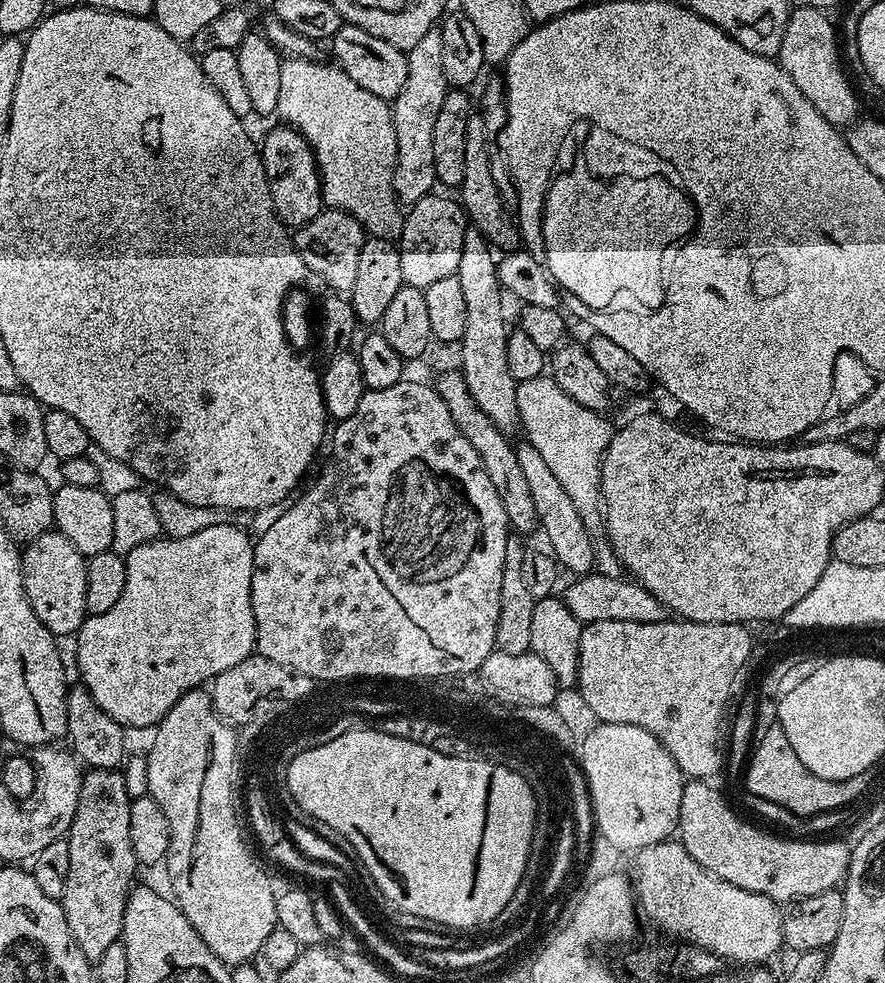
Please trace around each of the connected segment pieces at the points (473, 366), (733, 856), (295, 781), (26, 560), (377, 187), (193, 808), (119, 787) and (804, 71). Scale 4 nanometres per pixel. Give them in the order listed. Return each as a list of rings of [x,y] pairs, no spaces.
[[[468,227],[456,271],[466,305],[466,334],[462,334],[458,345],[458,371],[482,414],[486,414],[486,418],[490,418],[490,422],[494,422],[501,432],[508,434],[512,427],[520,424],[516,397],[518,382],[510,374],[510,366],[506,366],[510,325],[504,321],[504,291],[496,274],[497,263],[495,253],[482,233],[474,227]]]
[[[695,778],[685,783],[678,825],[679,843],[707,872],[734,886],[742,886],[742,890],[762,894],[777,902],[810,898],[843,885],[850,855],[847,843],[832,840],[836,838],[783,840],[780,836],[771,836],[736,816],[735,810],[724,801],[723,794],[710,785]]]
[[[357,726],[349,733],[341,734],[322,746],[302,750],[289,764],[288,784],[290,794],[293,795],[294,801],[298,802],[298,806],[302,806],[302,810],[331,825],[333,830],[338,830],[342,838],[346,838],[354,846],[357,850],[357,861],[364,863],[365,870],[372,875],[372,880],[380,887],[381,894],[394,907],[401,908],[408,916],[417,916],[420,919],[417,921],[431,922],[448,930],[476,930],[481,927],[479,924],[496,922],[503,908],[514,898],[514,892],[523,880],[528,852],[534,848],[532,831],[536,828],[536,822],[538,823],[537,807],[532,788],[521,774],[491,759],[470,756],[450,758],[446,754],[438,754],[438,750],[434,750],[430,744],[406,742],[406,738],[382,734],[374,726]]]
[[[55,530],[44,532],[38,538],[28,541],[23,545],[20,557],[20,573],[24,576],[24,589],[26,598],[42,626],[50,630],[57,638],[71,637],[79,632],[84,624],[84,617],[88,615],[86,610],[86,557],[77,550],[74,542]]]
[[[295,58],[285,59],[282,63],[282,87],[278,93],[278,106],[276,107],[276,116],[279,117],[287,127],[295,128],[306,138],[306,142],[311,146],[312,153],[316,156],[316,165],[320,167],[320,185],[324,195],[324,203],[329,208],[337,208],[346,214],[350,214],[362,225],[365,233],[369,237],[381,236],[383,240],[395,241],[400,235],[404,225],[404,216],[402,215],[401,205],[398,203],[394,190],[392,189],[392,175],[396,165],[396,135],[394,134],[394,122],[392,121],[392,110],[389,101],[378,98],[378,94],[370,94],[370,90],[362,90],[350,74],[346,74],[335,63],[319,64],[319,59],[297,60]]]
[[[193,690],[174,702],[172,709],[155,725],[152,734],[152,749],[146,752],[147,795],[152,796],[158,806],[162,806],[166,822],[170,822],[166,869],[168,880],[172,883],[174,903],[182,910],[182,914],[186,914],[190,926],[198,930],[202,942],[210,946],[210,950],[223,964],[235,966],[255,961],[260,956],[267,936],[278,927],[278,892],[272,889],[272,880],[264,873],[263,866],[252,857],[244,841],[244,832],[240,829],[240,820],[236,817],[237,802],[228,792],[238,780],[237,729],[216,712],[207,691]]]
[[[88,768],[83,773],[77,812],[66,833],[70,846],[70,871],[66,873],[66,890],[60,896],[59,902],[66,914],[66,926],[70,926],[70,934],[74,934],[74,942],[78,942],[78,950],[82,950],[82,954],[86,954],[90,962],[100,960],[103,952],[115,940],[121,939],[124,931],[124,911],[128,893],[134,887],[132,879],[138,871],[134,846],[130,842],[132,801],[133,799],[127,794],[123,771],[111,768]]]
[[[793,7],[788,14],[786,34],[782,34],[782,46],[780,47],[778,63],[784,67],[786,74],[790,74],[794,86],[798,86],[798,90],[802,90],[802,94],[806,98],[810,98],[810,106],[814,106],[814,110],[818,110],[818,114],[822,114],[822,118],[826,118],[826,122],[837,126],[848,126],[858,116],[858,113],[856,113],[857,93],[854,88],[854,93],[852,93],[852,88],[848,85],[848,76],[844,73],[843,62],[840,61],[841,45],[838,43],[838,28],[837,25],[835,28],[828,21],[828,16],[827,11],[818,8]]]

